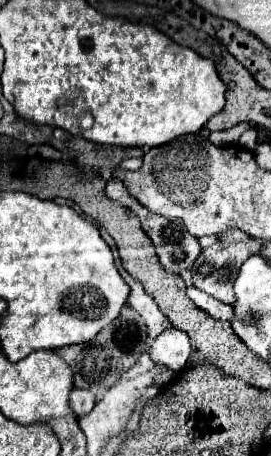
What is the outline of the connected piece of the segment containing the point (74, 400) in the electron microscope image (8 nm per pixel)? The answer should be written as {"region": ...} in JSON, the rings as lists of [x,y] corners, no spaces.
{"region":[[[72,389],[70,397],[68,397],[68,403],[70,403],[70,409],[78,417],[82,417],[82,415],[92,411],[92,407],[96,403],[96,397],[90,391],[86,391],[86,389]]]}

